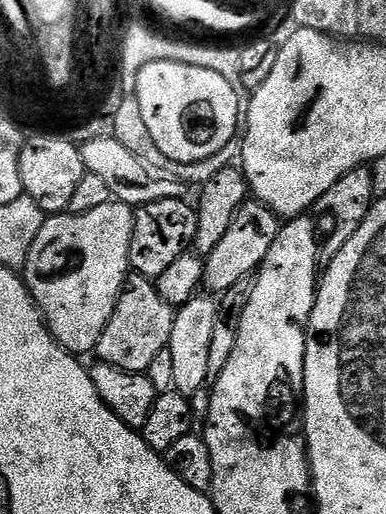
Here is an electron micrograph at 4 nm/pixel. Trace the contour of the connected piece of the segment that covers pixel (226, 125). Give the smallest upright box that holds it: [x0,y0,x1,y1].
[134,60,241,164]

